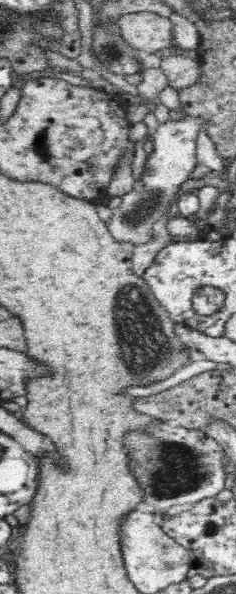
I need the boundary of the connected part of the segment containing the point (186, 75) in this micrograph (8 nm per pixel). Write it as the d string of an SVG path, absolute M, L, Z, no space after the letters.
M165 54L160 68L168 78L168 86L175 90L193 86L200 76L200 63L183 55Z

